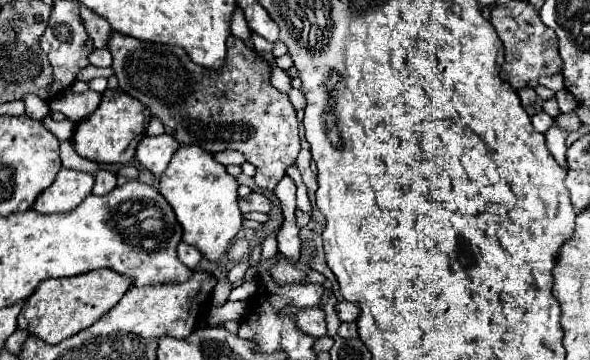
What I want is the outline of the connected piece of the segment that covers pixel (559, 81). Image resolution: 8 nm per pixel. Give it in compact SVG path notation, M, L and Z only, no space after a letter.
M556 73L556 75L552 75L552 77L540 77L540 79L538 79L538 83L540 83L540 85L544 85L544 87L548 87L548 89L552 89L554 93L556 93L556 91L560 91L560 89L564 89L562 73Z

